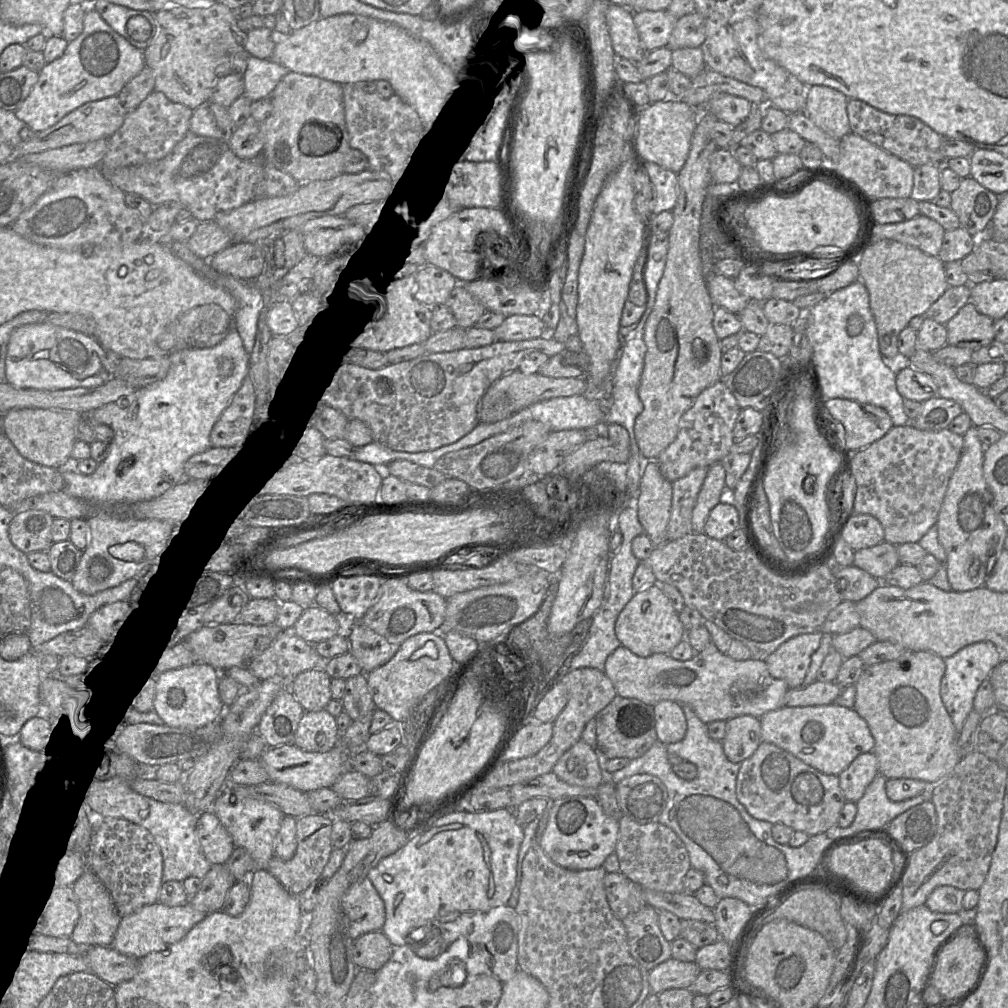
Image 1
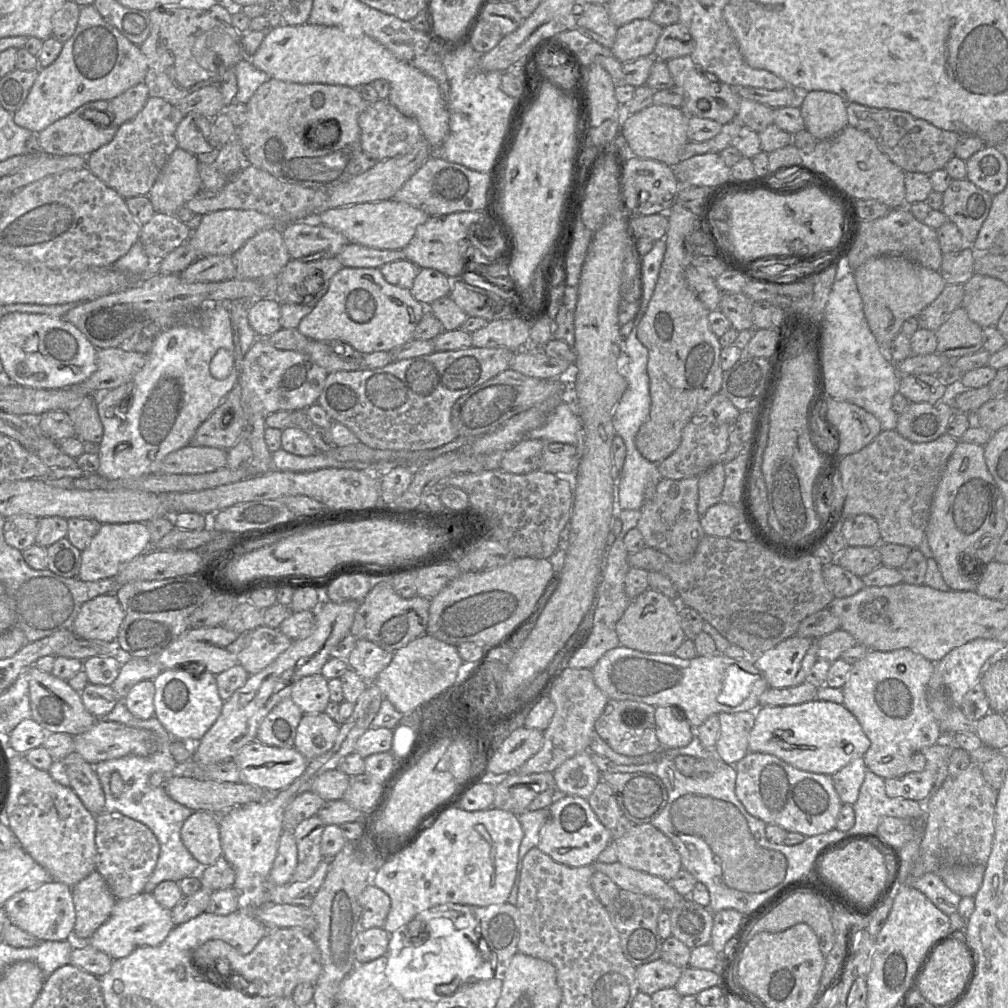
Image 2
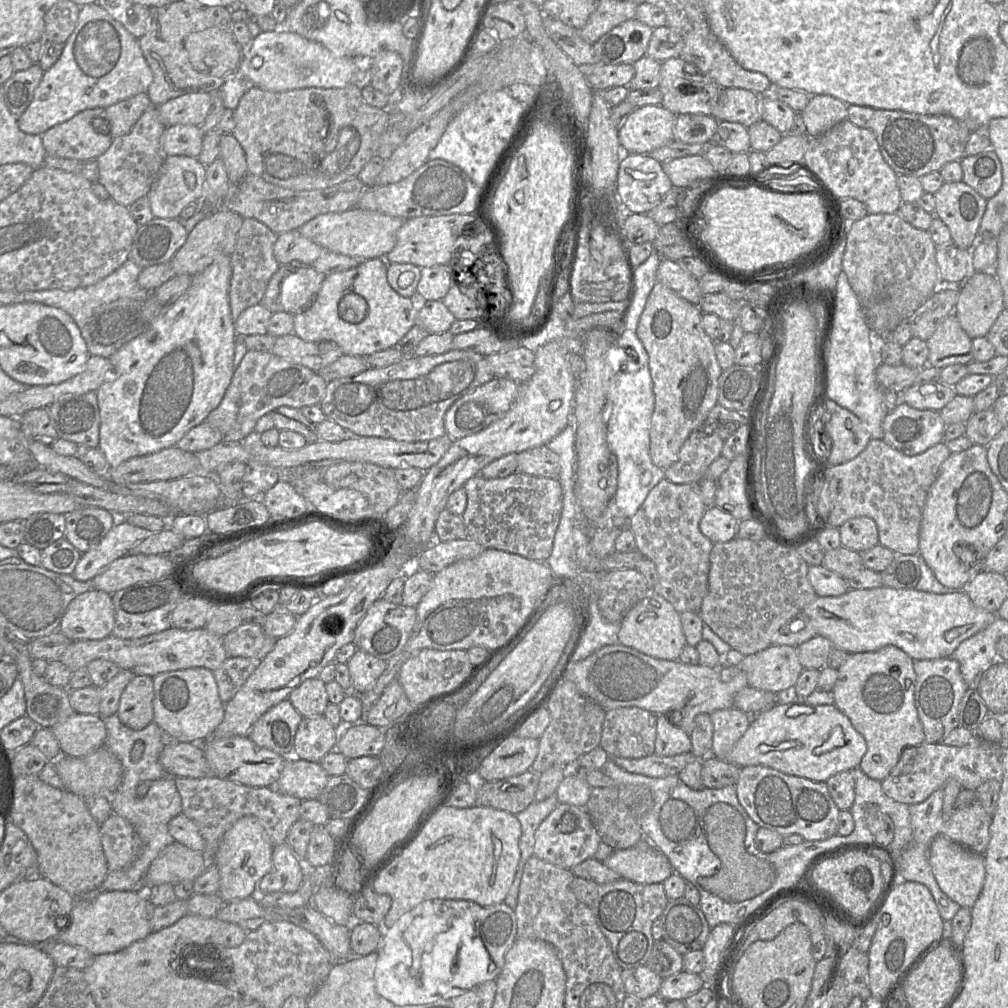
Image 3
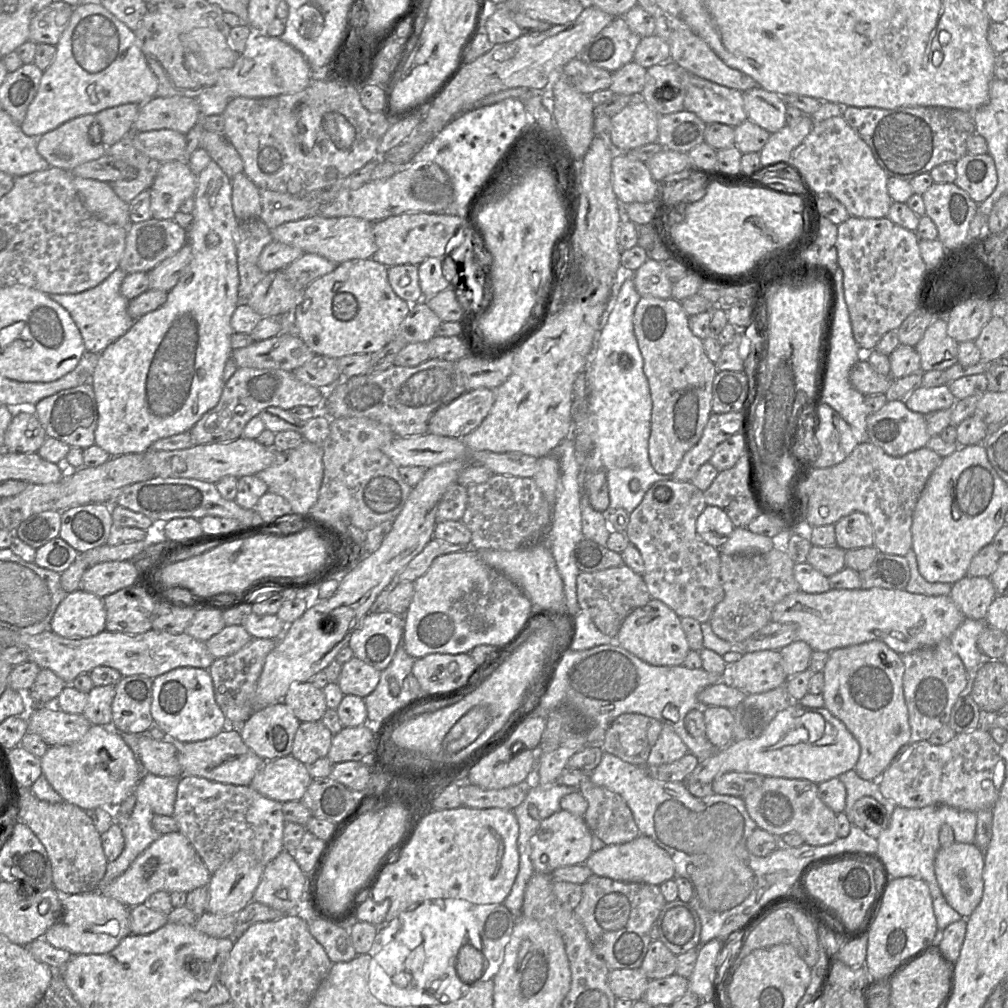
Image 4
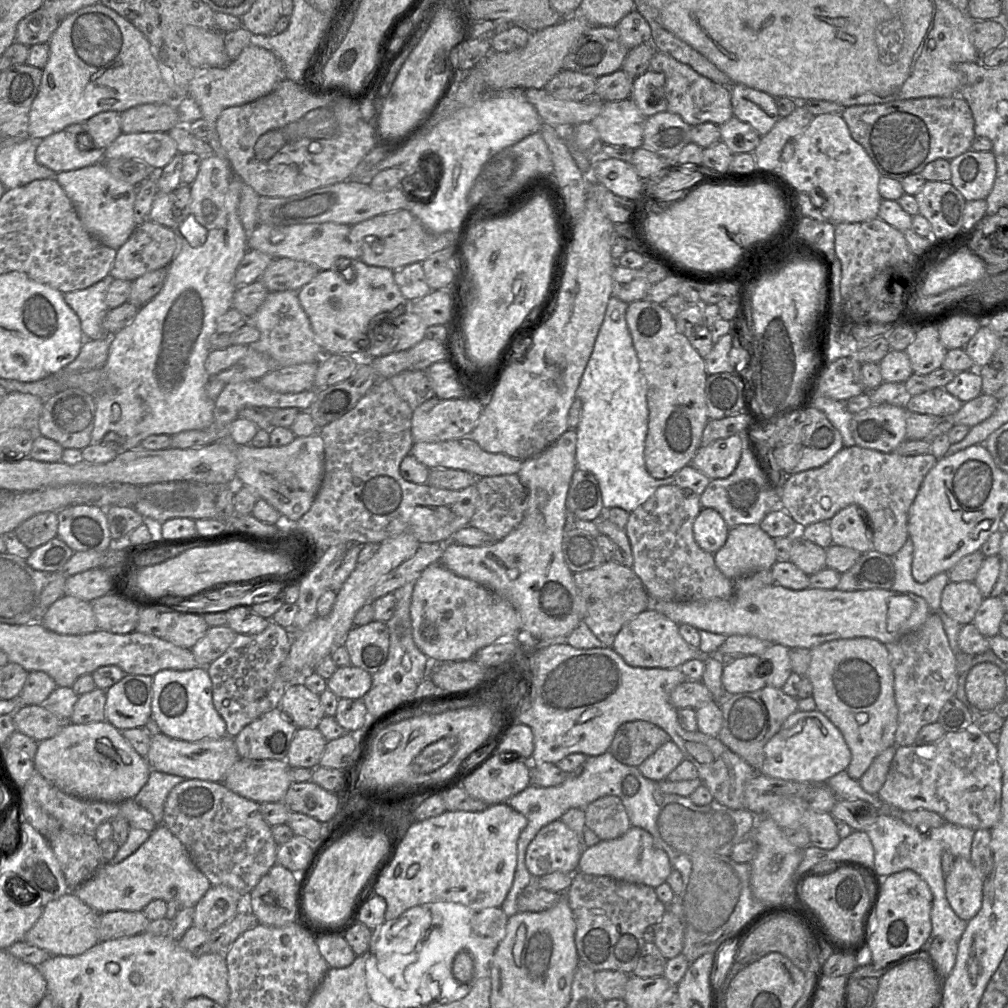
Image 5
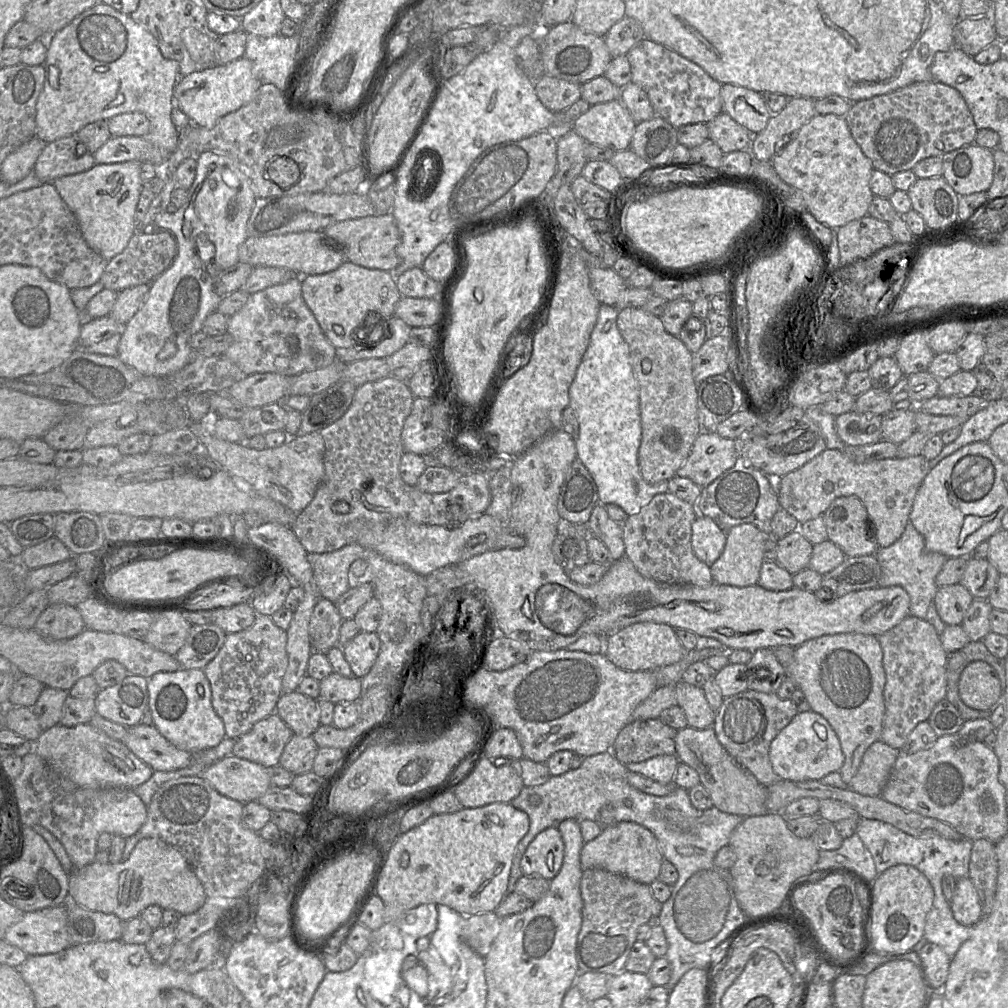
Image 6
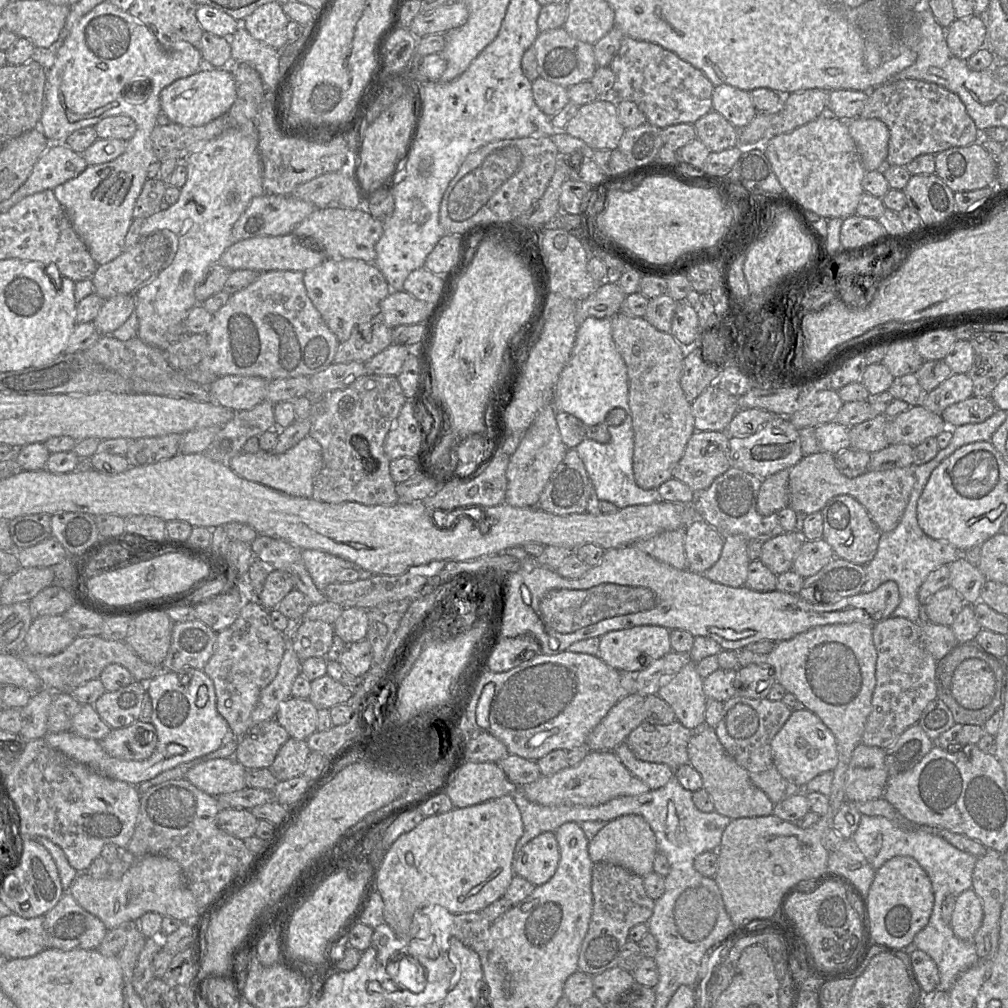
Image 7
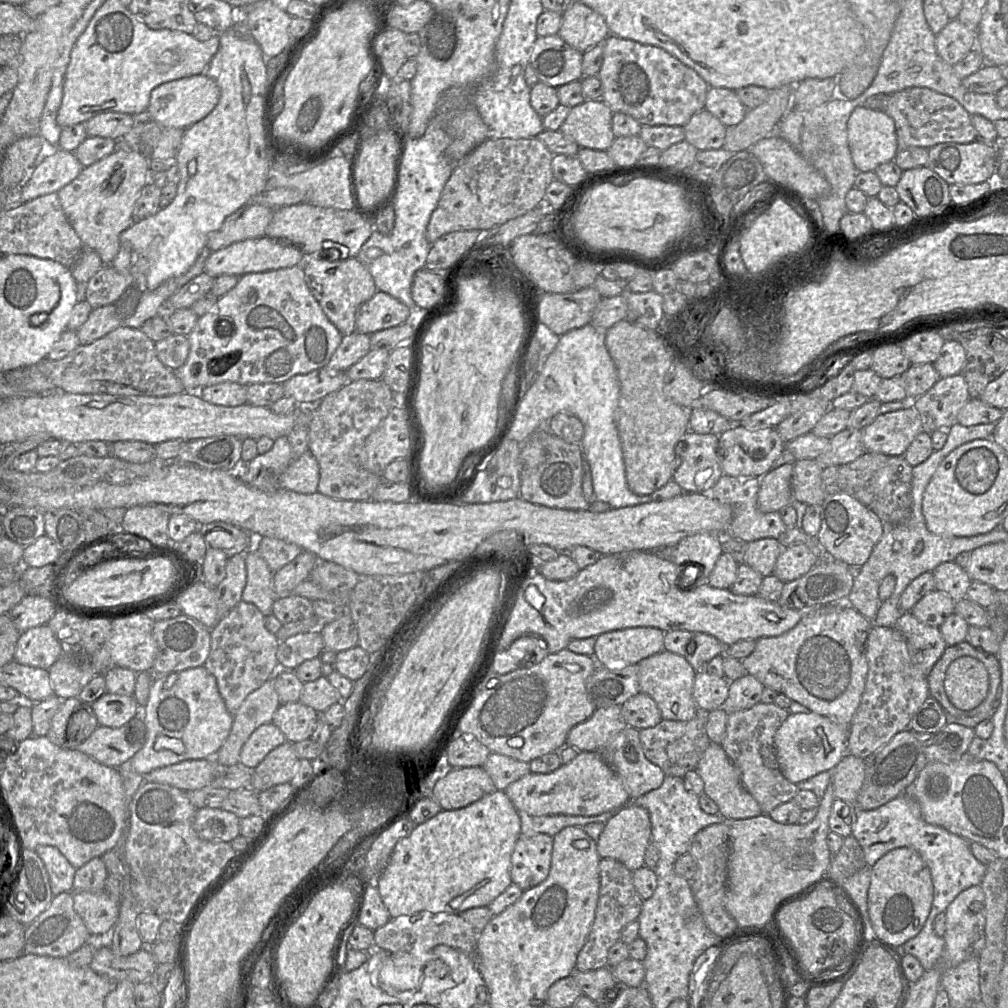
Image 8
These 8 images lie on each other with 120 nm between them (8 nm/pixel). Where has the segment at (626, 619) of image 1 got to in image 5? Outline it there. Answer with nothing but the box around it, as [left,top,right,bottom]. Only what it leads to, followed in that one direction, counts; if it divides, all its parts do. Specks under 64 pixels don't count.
[612,608,710,668]

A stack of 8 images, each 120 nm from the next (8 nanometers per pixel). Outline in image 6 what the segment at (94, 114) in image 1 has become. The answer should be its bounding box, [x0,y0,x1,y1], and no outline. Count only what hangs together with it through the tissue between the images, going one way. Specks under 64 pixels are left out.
[33,135,95,183]

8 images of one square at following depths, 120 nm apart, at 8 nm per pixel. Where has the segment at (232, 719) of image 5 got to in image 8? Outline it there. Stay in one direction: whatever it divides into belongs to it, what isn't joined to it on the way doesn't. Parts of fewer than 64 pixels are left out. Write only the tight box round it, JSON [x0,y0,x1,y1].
[204,601,279,716]

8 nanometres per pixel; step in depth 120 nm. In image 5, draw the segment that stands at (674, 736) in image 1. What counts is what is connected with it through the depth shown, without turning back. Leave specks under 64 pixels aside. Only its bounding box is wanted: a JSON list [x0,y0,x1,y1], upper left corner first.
[638,740,683,782]

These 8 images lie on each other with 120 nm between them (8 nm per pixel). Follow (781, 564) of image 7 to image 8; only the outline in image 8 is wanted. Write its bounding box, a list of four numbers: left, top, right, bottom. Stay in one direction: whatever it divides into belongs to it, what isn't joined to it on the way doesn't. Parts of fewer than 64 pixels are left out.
[744,538,783,576]

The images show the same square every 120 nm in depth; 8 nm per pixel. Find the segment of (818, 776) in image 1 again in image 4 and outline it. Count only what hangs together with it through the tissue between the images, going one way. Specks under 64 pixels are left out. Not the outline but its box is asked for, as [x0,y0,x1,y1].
[743,777,838,846]

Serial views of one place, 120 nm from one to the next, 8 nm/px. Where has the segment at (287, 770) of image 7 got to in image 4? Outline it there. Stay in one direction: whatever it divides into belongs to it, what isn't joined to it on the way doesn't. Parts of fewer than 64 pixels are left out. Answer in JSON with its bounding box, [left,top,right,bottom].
[291,721,333,765]

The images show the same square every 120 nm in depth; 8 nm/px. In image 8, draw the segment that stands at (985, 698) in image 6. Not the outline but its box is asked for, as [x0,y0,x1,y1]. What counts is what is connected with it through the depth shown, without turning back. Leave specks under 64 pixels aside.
[944,656,990,711]

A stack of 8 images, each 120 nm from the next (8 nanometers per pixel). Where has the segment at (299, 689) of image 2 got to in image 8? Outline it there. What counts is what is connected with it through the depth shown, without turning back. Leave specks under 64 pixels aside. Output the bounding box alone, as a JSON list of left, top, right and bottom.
[272,701,319,743]

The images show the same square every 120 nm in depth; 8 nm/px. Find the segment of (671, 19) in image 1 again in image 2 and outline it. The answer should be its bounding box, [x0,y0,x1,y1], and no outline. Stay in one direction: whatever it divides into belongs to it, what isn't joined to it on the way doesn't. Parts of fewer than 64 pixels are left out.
[612,18,664,63]

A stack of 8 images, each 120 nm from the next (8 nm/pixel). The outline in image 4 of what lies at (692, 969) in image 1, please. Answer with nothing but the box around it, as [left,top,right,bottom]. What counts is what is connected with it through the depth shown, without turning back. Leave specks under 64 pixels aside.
[608,968,649,1002]

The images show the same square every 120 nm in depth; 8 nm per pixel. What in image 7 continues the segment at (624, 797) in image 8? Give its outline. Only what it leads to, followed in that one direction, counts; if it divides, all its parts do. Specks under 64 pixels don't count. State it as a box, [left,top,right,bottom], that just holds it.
[519,751,650,806]

